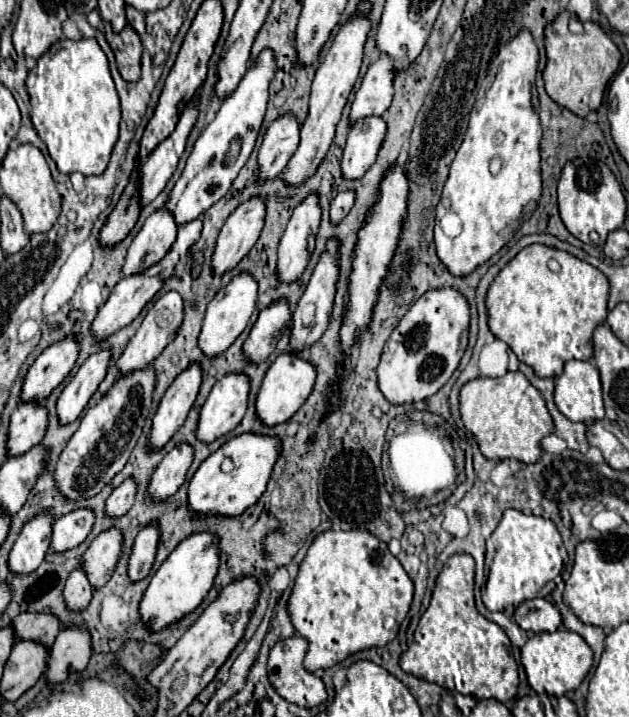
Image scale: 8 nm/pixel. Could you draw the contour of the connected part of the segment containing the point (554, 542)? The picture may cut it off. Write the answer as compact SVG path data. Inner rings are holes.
M507 509L501 523L487 539L485 565L489 565L489 574L485 584L482 601L489 611L501 611L507 617L513 617L513 611L523 601L535 597L547 597L555 589L555 578L561 575L563 559L559 549L563 547L561 535L553 521L525 515L517 509Z

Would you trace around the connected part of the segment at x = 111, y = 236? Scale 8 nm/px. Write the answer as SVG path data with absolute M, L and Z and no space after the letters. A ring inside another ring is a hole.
M133 173L129 185L125 187L121 199L117 201L115 209L111 211L109 219L99 231L99 243L107 249L113 249L127 237L127 233L135 227L139 217L139 197L137 197L137 173Z

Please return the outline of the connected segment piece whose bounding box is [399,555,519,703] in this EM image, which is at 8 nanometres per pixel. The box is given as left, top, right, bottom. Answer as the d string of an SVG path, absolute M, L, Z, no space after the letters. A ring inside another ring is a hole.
M453 555L445 561L427 611L421 615L419 627L399 665L403 671L429 683L455 689L475 699L511 701L517 695L519 673L511 655L511 643L505 631L487 621L475 607L473 599L475 561L471 555Z

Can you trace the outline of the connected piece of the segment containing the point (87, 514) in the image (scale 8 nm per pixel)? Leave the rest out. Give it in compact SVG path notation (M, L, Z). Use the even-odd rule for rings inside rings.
M79 509L55 519L49 551L65 553L67 549L81 545L93 527L93 521L95 515L89 509Z

